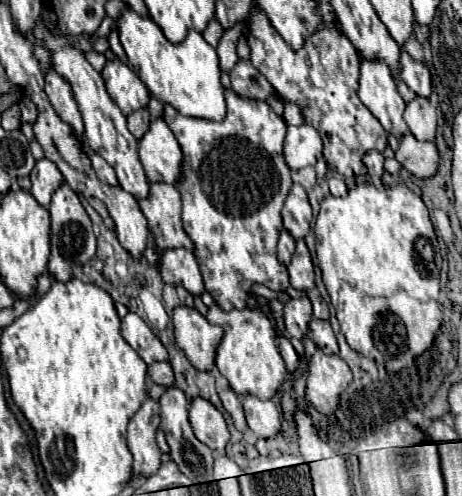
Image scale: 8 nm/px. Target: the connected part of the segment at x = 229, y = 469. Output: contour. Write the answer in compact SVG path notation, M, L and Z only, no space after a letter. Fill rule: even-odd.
M227 455L215 457L213 471L215 471L215 479L225 479L225 477L239 477L239 475L243 475L243 469L241 469L235 461L231 461Z

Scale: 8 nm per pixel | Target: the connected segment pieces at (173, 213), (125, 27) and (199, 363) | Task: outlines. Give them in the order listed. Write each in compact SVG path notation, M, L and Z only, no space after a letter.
M149 183L149 195L137 199L151 229L151 237L161 249L187 247L191 241L181 227L181 195L169 183Z
M131 7L123 9L121 17L115 21L115 29L119 29L119 41L127 53L129 65L137 71L139 79L159 101L173 105L187 117L211 121L221 121L225 117L225 97L223 85L219 81L219 59L215 49L203 39L201 33L189 31L185 41L171 43L153 19L137 15Z
M187 305L173 309L173 325L175 341L195 369L211 371L215 367L215 349L223 337L223 329L209 323L195 307Z

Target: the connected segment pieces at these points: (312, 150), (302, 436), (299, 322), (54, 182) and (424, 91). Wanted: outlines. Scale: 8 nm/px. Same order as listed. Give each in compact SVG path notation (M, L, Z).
M299 125L299 127L287 127L285 137L285 161L291 167L291 171L303 169L307 165L315 165L321 157L323 141L315 127L311 125Z
M297 411L295 421L297 421L297 433L299 433L299 451L307 463L335 455L331 447L319 439L317 429L313 427L311 417L307 413Z
M299 297L299 299L289 299L283 305L283 321L285 329L291 337L301 339L307 333L307 323L311 321L313 309L309 297Z
M41 159L37 161L35 169L31 171L31 193L33 197L43 205L47 207L49 201L51 201L51 195L65 183L59 167L51 161L51 159Z
M401 49L399 57L399 79L403 79L411 91L421 97L431 95L431 73L425 63L415 61L405 49Z

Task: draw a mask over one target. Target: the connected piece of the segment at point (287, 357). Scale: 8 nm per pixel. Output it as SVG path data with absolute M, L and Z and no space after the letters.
M277 337L277 347L279 347L279 353L285 361L287 371L295 371L297 369L297 353L295 353L293 345L285 337Z

